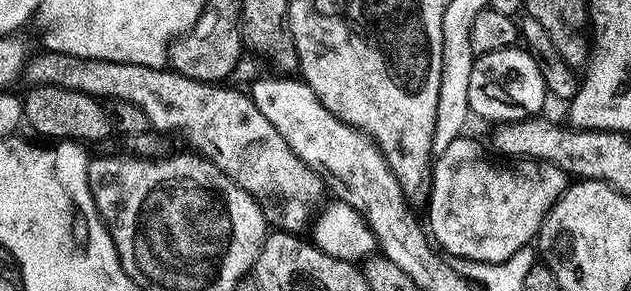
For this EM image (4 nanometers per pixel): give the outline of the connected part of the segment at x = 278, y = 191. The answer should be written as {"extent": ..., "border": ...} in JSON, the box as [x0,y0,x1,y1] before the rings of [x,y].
{"extent":[30,51,325,233],"border":[[[47,51],[44,56],[30,66],[30,72],[32,68],[33,74],[36,75],[36,84],[57,84],[59,88],[78,90],[82,94],[97,98],[122,98],[126,102],[134,102],[134,106],[141,108],[153,129],[157,128],[160,132],[185,132],[188,135],[188,144],[192,147],[189,149],[203,156],[214,166],[218,166],[222,174],[226,174],[238,187],[246,190],[246,194],[250,194],[256,200],[265,221],[273,229],[303,233],[303,228],[308,228],[325,207],[324,181],[310,166],[306,166],[306,162],[302,162],[302,158],[298,158],[298,154],[294,154],[294,150],[290,150],[290,146],[286,146],[286,138],[282,138],[282,134],[278,134],[278,130],[270,126],[270,122],[266,122],[266,114],[262,114],[258,106],[254,106],[251,95],[244,93],[243,96],[232,88],[224,88],[228,86],[221,86],[219,83],[207,84],[183,76],[167,67],[151,68],[105,60],[87,60],[68,56],[65,52]]]}

